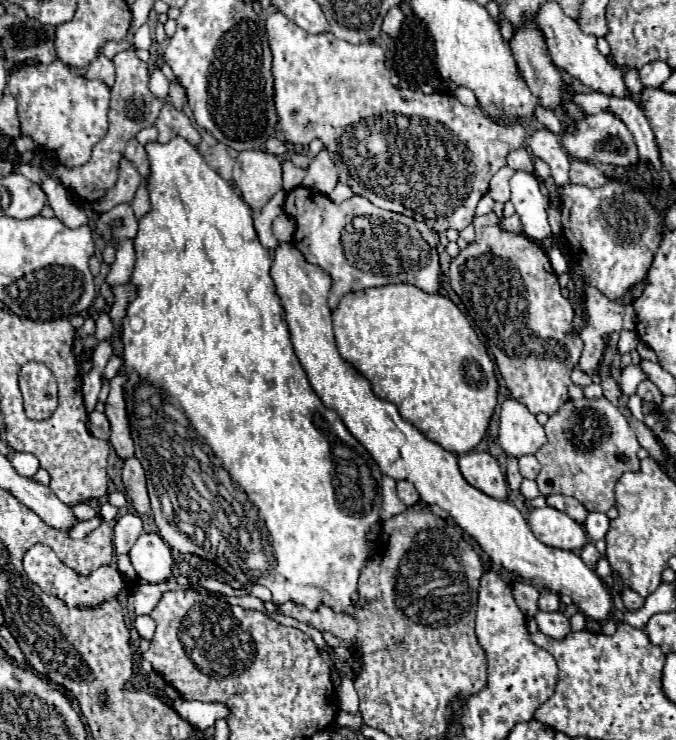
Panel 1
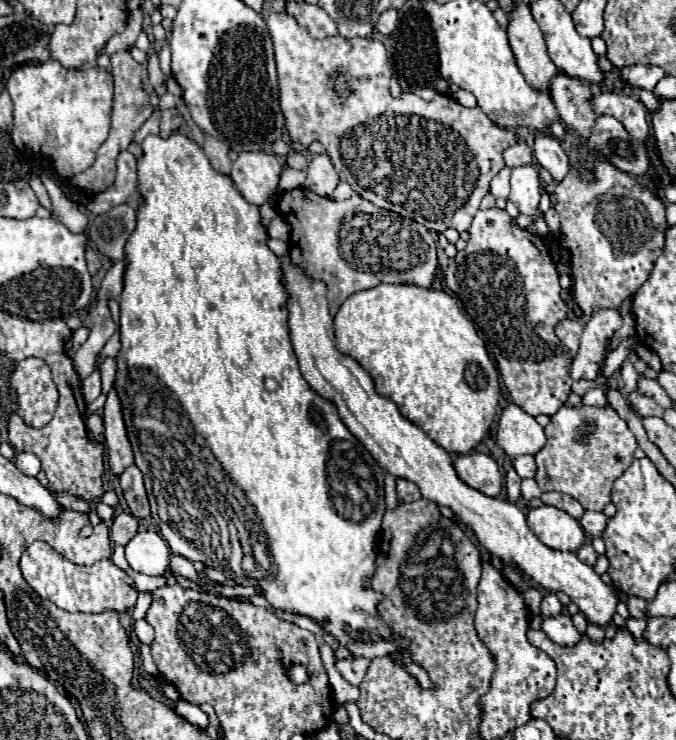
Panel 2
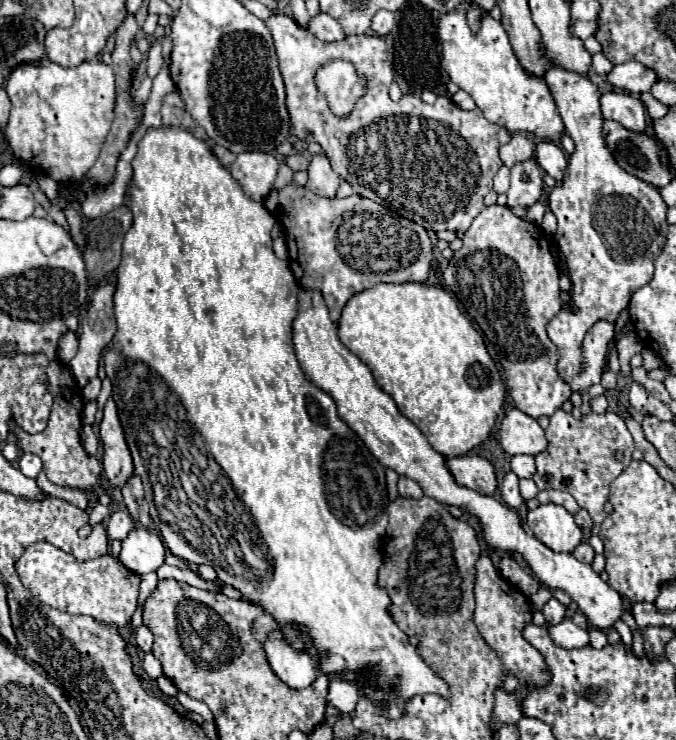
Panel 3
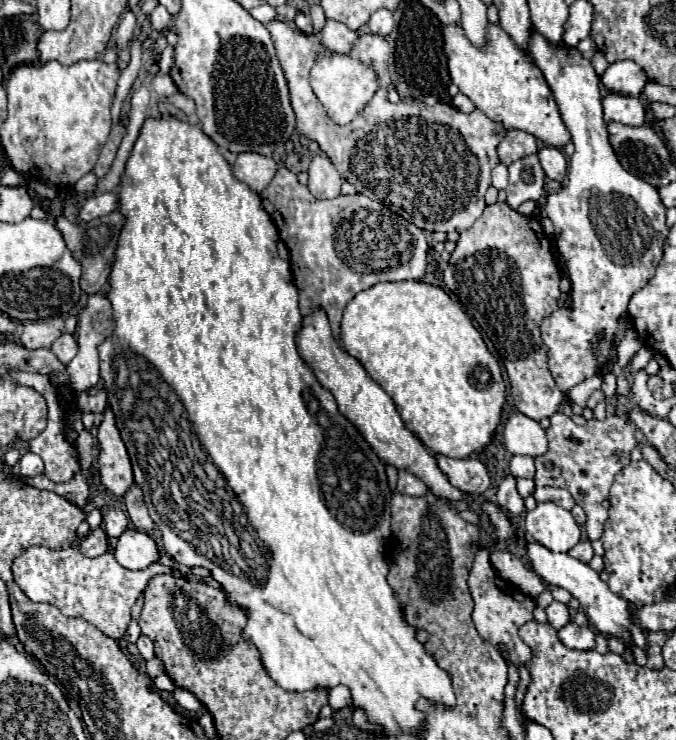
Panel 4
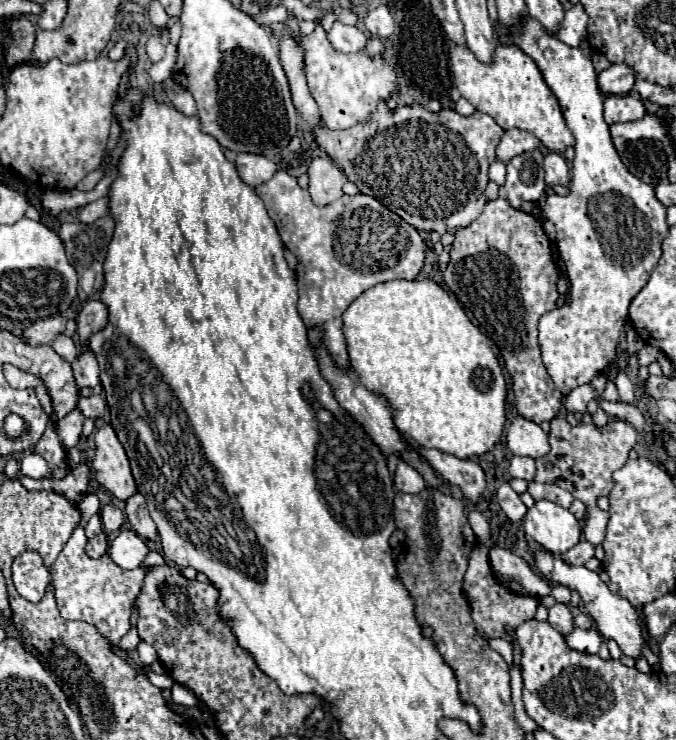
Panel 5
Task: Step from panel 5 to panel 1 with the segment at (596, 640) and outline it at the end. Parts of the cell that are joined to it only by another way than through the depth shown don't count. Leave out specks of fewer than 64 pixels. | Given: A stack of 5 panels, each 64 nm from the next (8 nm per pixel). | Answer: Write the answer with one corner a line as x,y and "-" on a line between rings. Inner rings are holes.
538,612
534,616
540,632
544,632
550,638
562,640
570,632
570,622
562,612

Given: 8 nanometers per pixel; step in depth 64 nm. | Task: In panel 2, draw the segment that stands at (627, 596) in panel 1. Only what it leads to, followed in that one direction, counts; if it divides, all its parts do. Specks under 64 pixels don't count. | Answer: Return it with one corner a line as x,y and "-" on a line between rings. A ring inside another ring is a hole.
628,596
626,606
628,606
630,616
634,616
634,618
642,618
642,616
644,616
644,612
646,612
648,602
646,602
644,598
638,598
638,596

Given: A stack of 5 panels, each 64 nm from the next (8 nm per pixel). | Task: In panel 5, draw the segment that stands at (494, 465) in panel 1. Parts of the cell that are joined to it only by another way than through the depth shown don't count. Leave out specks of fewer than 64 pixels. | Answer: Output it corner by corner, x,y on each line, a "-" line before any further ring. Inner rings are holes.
420,448
420,456
450,484
458,486
470,502
476,502
486,488
486,476
478,462
462,460
440,450

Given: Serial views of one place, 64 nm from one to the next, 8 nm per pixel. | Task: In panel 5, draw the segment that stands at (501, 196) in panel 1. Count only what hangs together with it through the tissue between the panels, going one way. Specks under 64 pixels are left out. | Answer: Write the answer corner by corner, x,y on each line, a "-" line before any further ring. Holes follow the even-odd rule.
496,160
494,164
492,164
492,168
490,168
490,180
492,182
496,182
498,186
502,186
504,184
504,180
506,180
506,166
500,162
500,160

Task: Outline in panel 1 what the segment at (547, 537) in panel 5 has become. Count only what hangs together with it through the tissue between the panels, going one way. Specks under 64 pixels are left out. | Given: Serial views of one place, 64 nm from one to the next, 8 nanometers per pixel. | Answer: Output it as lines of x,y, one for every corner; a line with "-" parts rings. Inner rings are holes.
552,506
532,510
528,524
534,536
546,546
576,552
586,544
584,528
578,522
574,522
568,514

